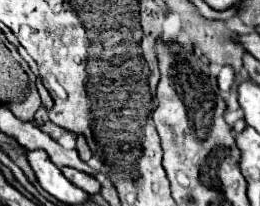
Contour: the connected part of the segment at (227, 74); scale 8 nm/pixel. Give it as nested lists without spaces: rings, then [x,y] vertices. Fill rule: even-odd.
[[[221,67],[219,75],[217,75],[219,91],[221,91],[221,93],[227,93],[229,87],[233,85],[233,81],[235,81],[235,73],[233,73],[233,69],[231,69],[231,67]]]

